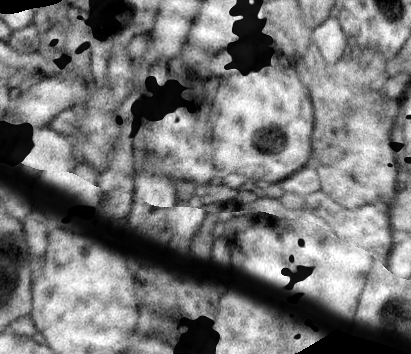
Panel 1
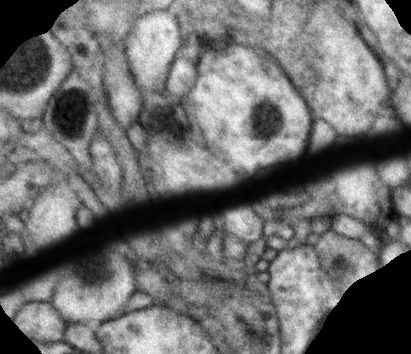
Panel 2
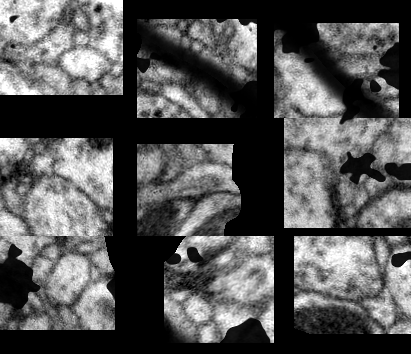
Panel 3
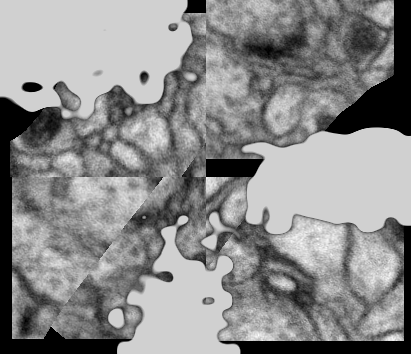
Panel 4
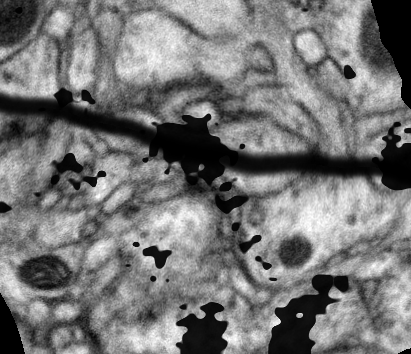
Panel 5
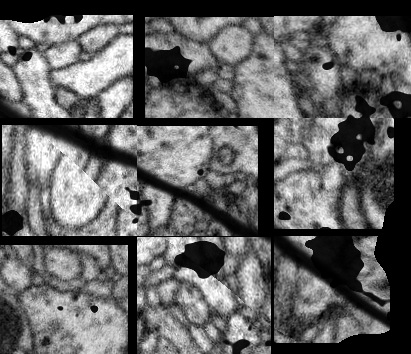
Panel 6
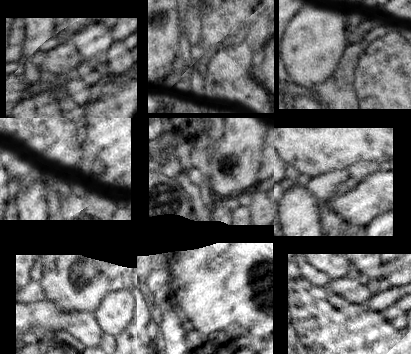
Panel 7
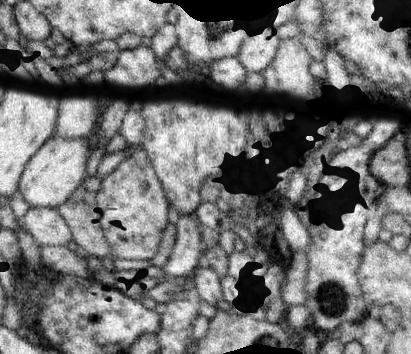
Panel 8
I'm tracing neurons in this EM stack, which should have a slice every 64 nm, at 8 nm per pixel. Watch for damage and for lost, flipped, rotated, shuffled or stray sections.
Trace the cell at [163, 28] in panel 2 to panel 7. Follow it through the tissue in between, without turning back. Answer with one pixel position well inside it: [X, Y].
[117, 313]

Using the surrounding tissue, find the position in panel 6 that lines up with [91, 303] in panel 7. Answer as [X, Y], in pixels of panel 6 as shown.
[209, 36]

